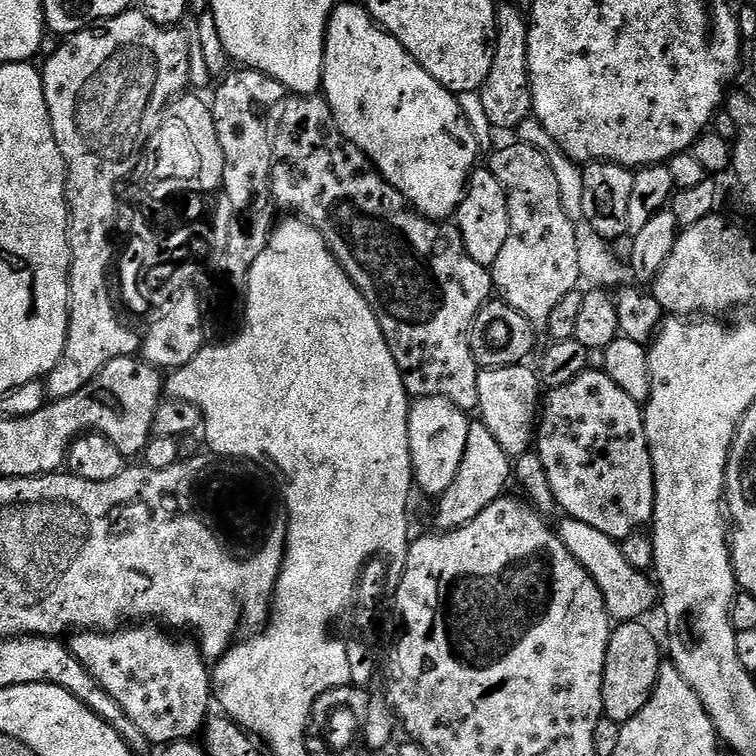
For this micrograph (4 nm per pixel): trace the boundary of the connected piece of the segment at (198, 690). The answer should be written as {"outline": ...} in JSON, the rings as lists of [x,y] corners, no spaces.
{"outline":[[[136,622],[115,630],[80,630],[70,640],[72,653],[78,662],[82,662],[98,686],[102,686],[102,690],[106,690],[106,694],[110,694],[110,698],[114,698],[114,702],[126,710],[126,718],[130,718],[130,722],[134,722],[134,726],[146,734],[152,746],[193,739],[209,719],[208,707],[214,704],[210,664],[201,652],[199,643],[192,638],[179,640],[176,636],[179,635],[165,630],[159,623]]]}

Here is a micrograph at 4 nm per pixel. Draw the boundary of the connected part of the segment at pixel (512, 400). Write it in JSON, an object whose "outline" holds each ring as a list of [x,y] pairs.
{"outline":[[[528,364],[481,369],[476,377],[477,409],[489,432],[511,459],[530,452],[535,441],[542,385],[537,371]]]}

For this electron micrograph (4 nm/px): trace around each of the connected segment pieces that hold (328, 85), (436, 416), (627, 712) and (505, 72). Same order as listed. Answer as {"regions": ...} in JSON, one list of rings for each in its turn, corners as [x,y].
{"regions":[[[[340,2],[337,3],[330,14],[328,29],[326,30],[326,42],[324,43],[324,83],[322,85],[322,95],[328,101],[330,110],[334,114],[334,122],[338,122],[338,130],[342,130],[344,137],[355,148],[364,152],[365,156],[372,161],[373,166],[380,171],[380,175],[388,183],[393,184],[421,216],[427,216],[430,220],[439,220],[441,222],[455,217],[456,209],[460,207],[464,197],[464,187],[467,186],[468,179],[472,177],[473,171],[478,164],[478,161],[476,161],[478,145],[474,134],[470,130],[470,126],[460,114],[460,101],[457,93],[446,90],[433,76],[426,74],[426,70],[422,70],[422,66],[418,66],[418,62],[414,62],[414,58],[405,50],[402,42],[398,42],[398,38],[394,38],[386,29],[381,28],[373,20],[372,15],[369,14],[367,7],[363,3],[344,4],[344,2]]],[[[422,396],[411,405],[408,415],[410,430],[410,448],[412,450],[412,475],[417,489],[426,495],[439,498],[443,492],[450,490],[454,478],[458,478],[458,466],[462,466],[462,458],[466,454],[466,446],[470,429],[468,429],[469,413],[456,405],[455,400],[447,400],[441,396]]],[[[620,622],[613,627],[602,674],[602,706],[607,719],[618,725],[625,724],[650,702],[660,677],[660,652],[662,656],[662,644],[660,648],[655,634],[644,622]]],[[[501,3],[496,10],[496,49],[494,50],[494,62],[490,66],[490,74],[486,74],[486,82],[480,88],[482,107],[486,109],[486,118],[490,118],[493,129],[512,128],[519,129],[522,121],[533,115],[532,111],[532,87],[530,86],[530,74],[528,73],[528,22],[529,17],[524,16],[512,4]]]]}

